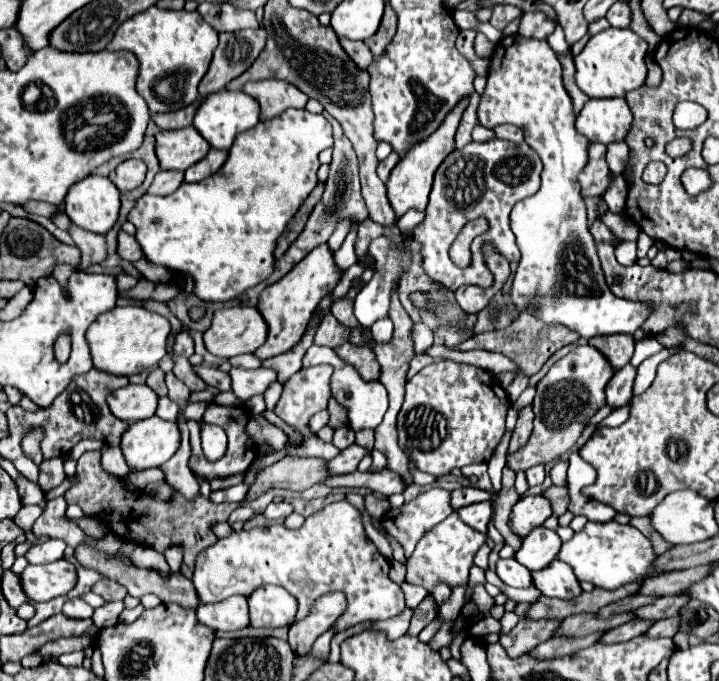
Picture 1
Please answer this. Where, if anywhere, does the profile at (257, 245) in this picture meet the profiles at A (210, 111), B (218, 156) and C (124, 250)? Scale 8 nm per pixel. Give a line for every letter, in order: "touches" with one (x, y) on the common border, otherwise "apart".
A: touches (240, 134)
B: touches (209, 175)
C: touches (140, 246)

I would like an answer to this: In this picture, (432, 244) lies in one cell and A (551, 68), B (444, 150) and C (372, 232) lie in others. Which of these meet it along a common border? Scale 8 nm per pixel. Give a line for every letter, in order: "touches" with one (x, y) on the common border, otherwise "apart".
A: touches (525, 197)
B: touches (433, 177)
C: apart

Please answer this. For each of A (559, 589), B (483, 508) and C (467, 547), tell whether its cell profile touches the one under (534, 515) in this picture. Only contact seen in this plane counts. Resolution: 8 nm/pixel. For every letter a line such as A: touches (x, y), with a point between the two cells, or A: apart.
A: apart
B: apart
C: apart

